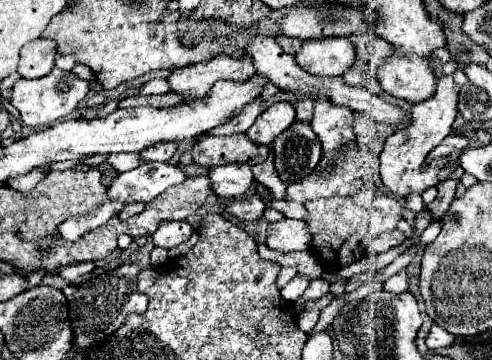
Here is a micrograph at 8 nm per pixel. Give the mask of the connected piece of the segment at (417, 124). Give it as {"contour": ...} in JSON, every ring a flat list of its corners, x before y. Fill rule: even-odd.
{"contour":[[456,69,454,75,442,75,438,79,438,89,432,99,422,101,412,105,412,119,406,127,400,127,392,137,386,139,386,145,382,149,382,183,396,195,396,197,406,197,410,193,422,193,428,187,436,185,438,171,450,163,450,157,440,157,422,171,422,165,426,165,428,153,436,147,436,137,438,137,438,113,454,113,454,97,458,97,462,85,466,83,466,77,462,69]]}

